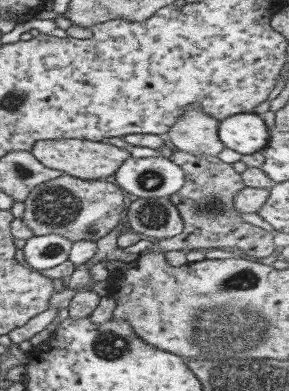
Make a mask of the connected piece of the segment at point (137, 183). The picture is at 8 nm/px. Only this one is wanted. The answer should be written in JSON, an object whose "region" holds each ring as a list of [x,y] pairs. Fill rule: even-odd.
{"region":[[[130,157],[116,170],[114,179],[125,193],[139,198],[168,198],[184,185],[183,169],[169,159]]]}

